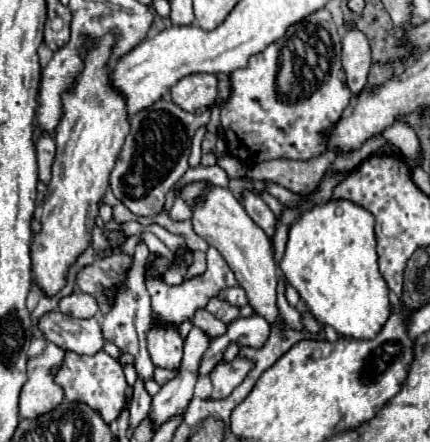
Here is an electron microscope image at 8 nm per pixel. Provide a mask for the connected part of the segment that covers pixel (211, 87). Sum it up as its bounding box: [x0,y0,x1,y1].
[170,73,218,115]

